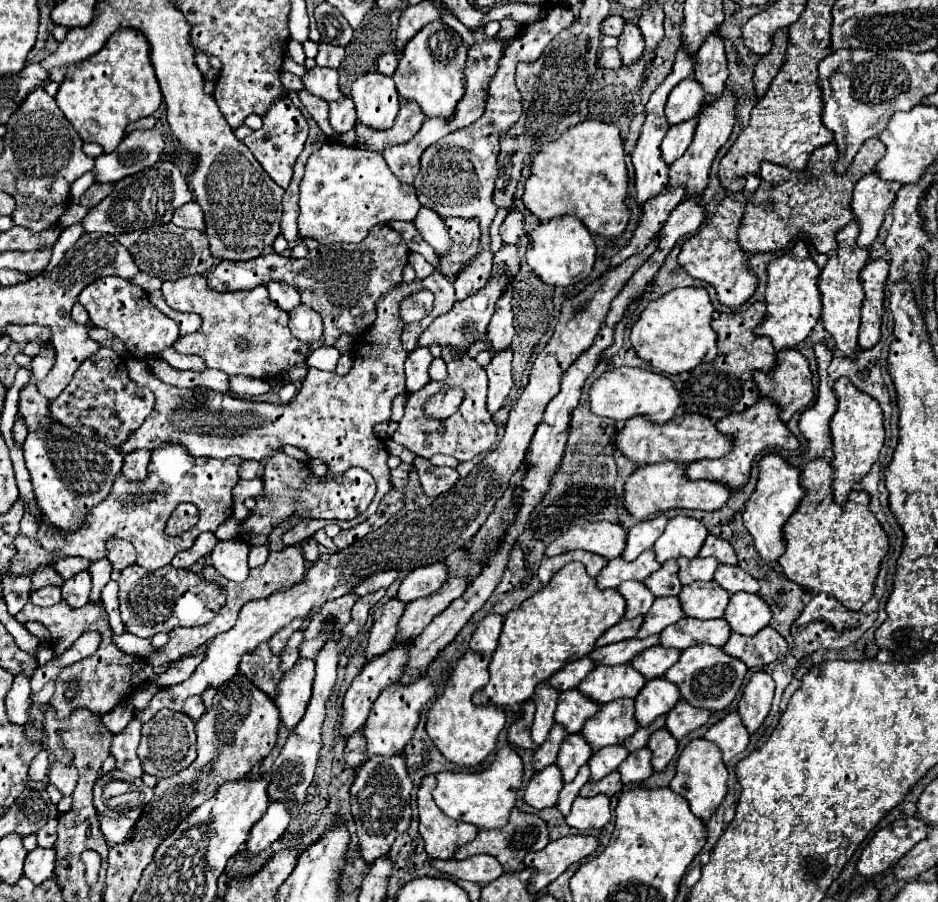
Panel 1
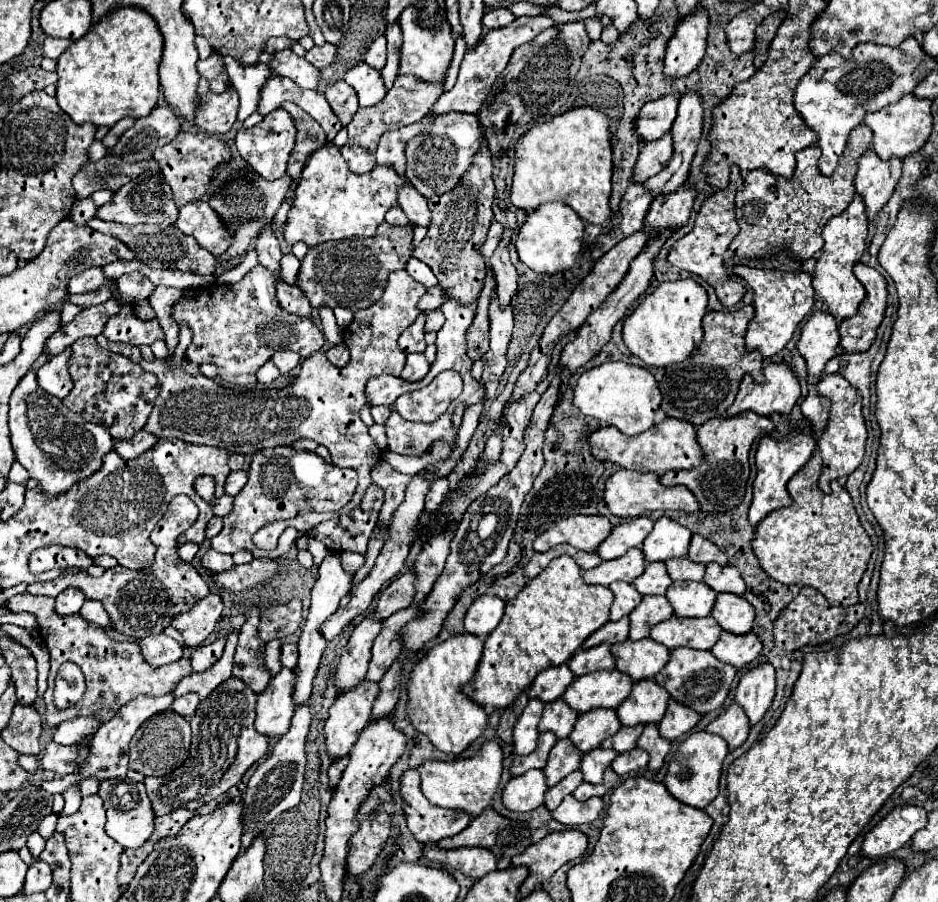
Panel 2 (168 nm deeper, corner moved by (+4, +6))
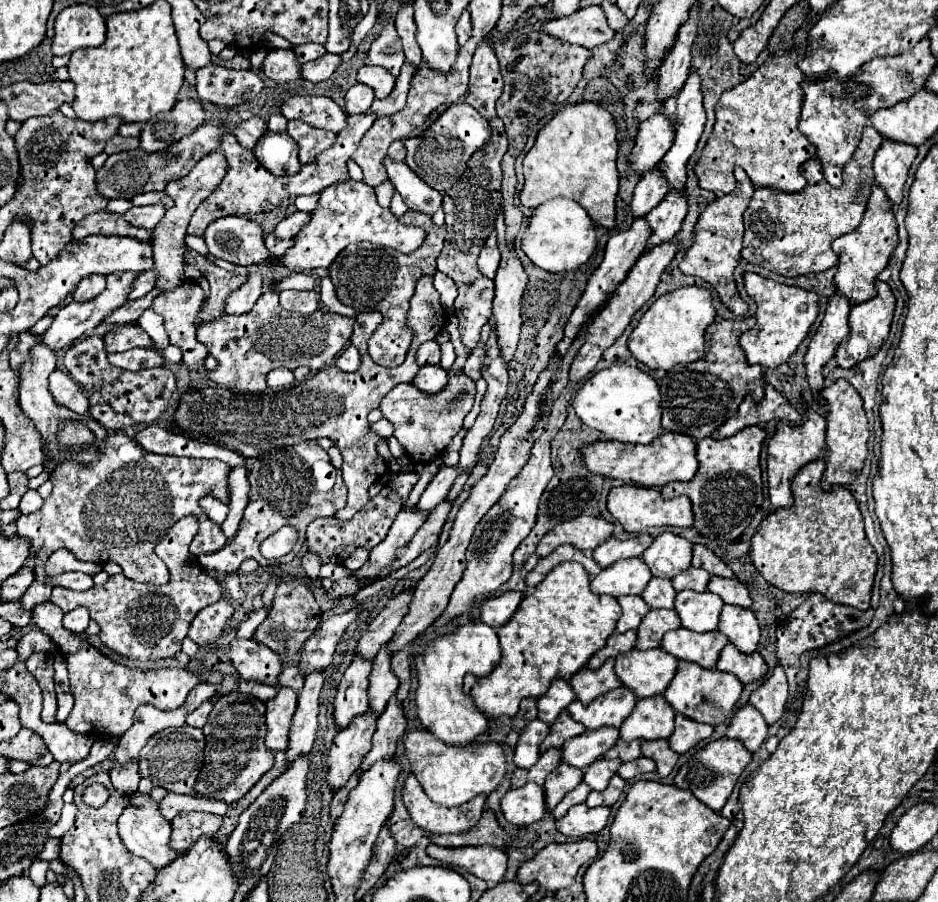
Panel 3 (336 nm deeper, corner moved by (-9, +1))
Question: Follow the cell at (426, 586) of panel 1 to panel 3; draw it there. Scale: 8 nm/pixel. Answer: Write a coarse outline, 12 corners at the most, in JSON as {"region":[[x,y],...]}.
{"region":[[404,590],[368,624],[354,650],[374,660],[408,612],[412,590]]}

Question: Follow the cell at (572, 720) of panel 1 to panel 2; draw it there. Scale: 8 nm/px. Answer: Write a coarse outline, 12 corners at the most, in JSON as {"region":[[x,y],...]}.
{"region":[[567,701],[545,703],[539,731],[569,737],[577,711]]}

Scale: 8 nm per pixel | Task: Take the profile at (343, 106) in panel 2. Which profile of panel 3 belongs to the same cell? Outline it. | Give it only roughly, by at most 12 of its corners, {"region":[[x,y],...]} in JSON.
{"region":[[354,84],[346,94],[346,112],[362,114],[374,102],[374,90]]}

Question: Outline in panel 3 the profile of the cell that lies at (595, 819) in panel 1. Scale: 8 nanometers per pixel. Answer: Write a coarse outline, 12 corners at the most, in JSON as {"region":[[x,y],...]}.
{"region":[[576,804],[556,820],[570,838],[596,834],[608,824],[610,810]]}

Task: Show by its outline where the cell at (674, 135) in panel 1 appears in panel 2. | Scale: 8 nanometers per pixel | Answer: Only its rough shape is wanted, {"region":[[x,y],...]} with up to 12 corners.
{"region":[[671,133],[643,143],[633,177],[661,173],[673,153]]}

